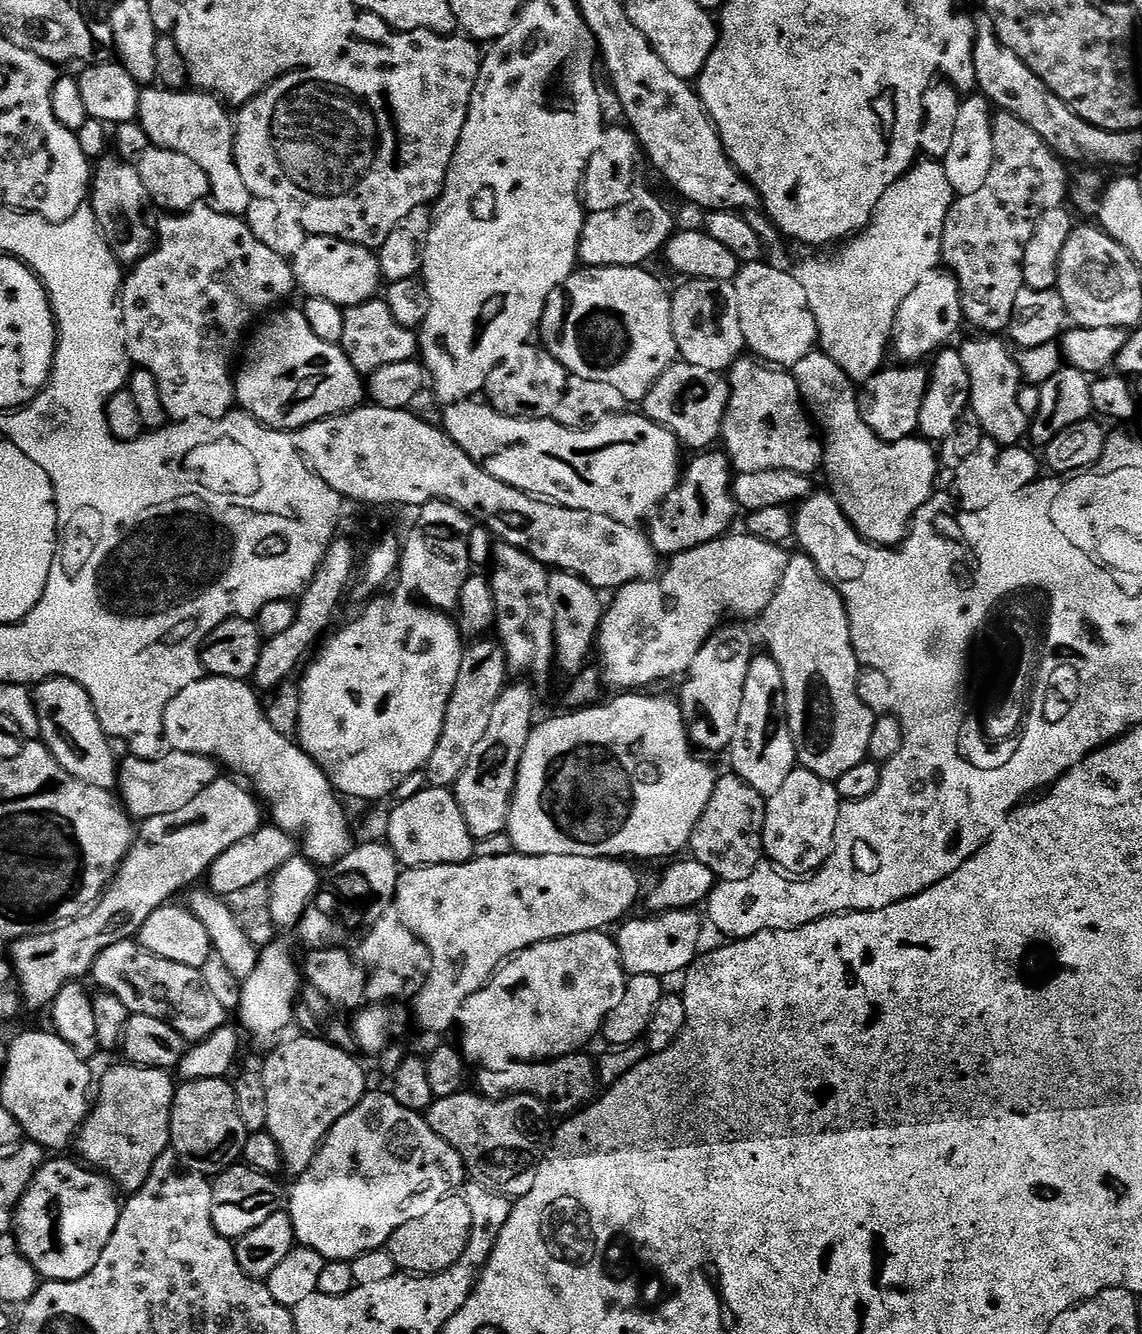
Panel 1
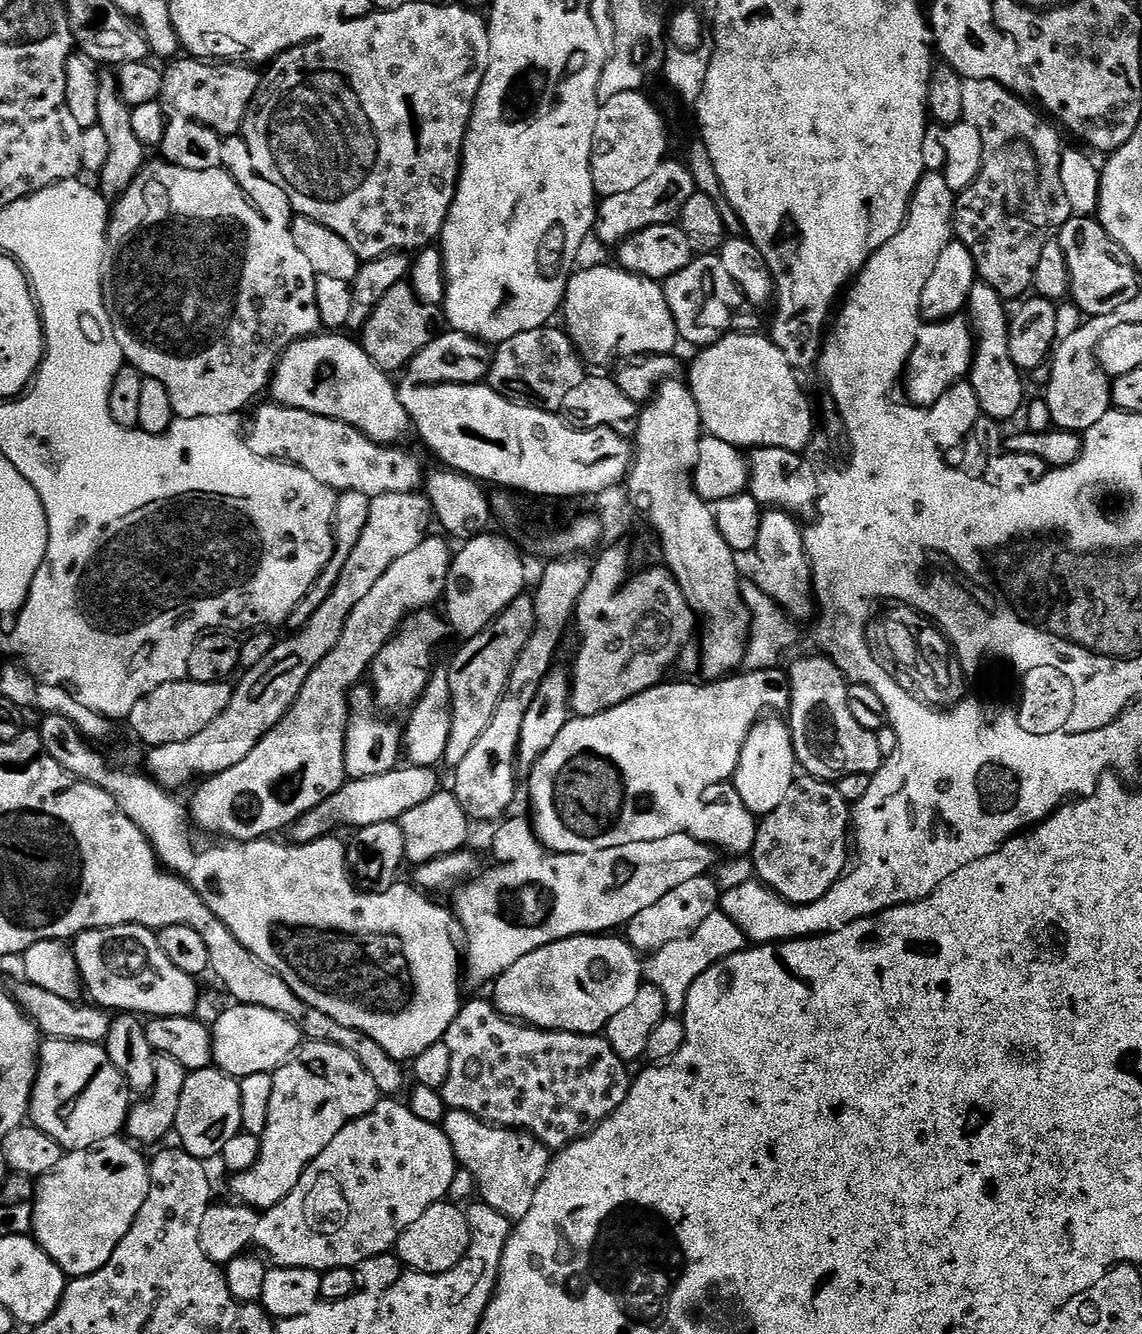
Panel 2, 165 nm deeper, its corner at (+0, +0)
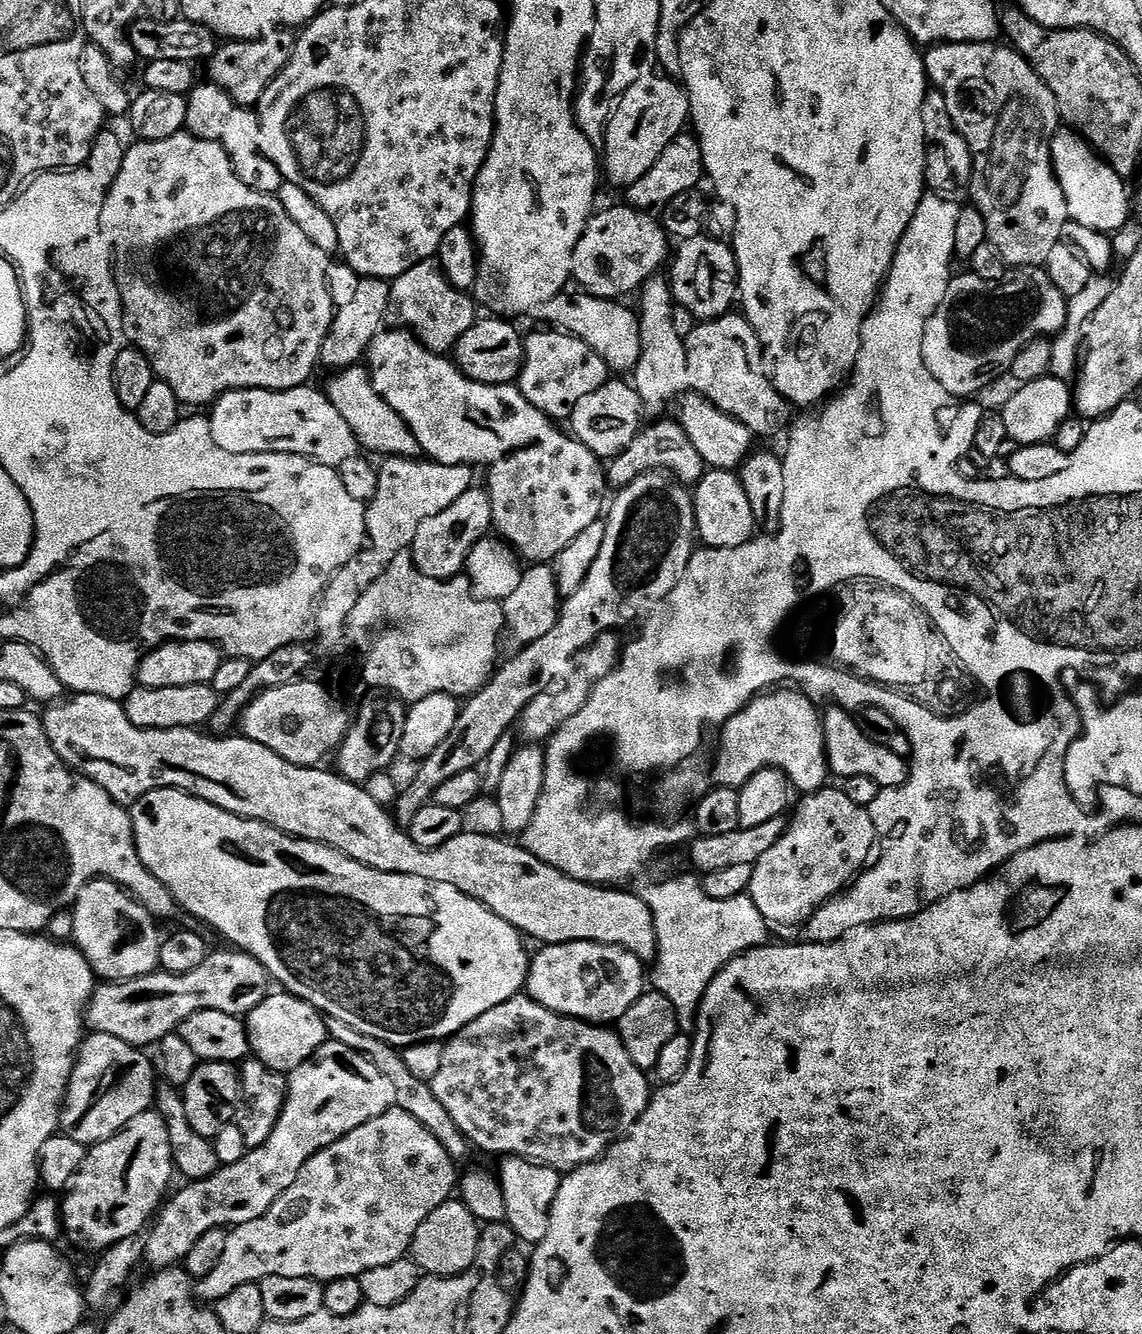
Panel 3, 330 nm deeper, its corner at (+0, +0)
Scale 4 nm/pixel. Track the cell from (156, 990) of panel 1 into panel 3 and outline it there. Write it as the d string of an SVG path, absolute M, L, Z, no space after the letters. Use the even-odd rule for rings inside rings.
M91 880L80 891L70 911L74 918L75 947L101 981L133 980L160 968L162 935L156 929L157 921L120 885L112 880Z

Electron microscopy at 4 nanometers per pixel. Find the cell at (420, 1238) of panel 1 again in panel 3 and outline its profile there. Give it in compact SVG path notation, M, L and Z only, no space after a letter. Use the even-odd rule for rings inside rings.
M463 1199L448 1200L412 1235L410 1259L429 1276L461 1276L476 1261L482 1224Z

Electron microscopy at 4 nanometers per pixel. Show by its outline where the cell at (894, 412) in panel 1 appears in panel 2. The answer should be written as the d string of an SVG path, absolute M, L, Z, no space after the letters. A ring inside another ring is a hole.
M963 315L951 316L949 320L934 320L920 325L916 349L908 360L906 381L907 399L917 408L929 410L950 390L950 386L961 383L971 373L972 361L976 358L976 338L972 325Z

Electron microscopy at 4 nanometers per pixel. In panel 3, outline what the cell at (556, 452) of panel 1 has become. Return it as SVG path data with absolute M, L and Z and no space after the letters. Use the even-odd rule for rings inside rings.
M381 330L373 338L366 353L368 376L372 379L374 390L406 422L420 444L420 452L437 464L458 466L466 464L491 466L497 464L504 456L517 452L519 448L528 447L537 439L536 431L546 424L546 417L535 411L530 402L521 394L519 387L512 384L483 384L474 382L462 375L460 369L447 355L426 350L423 344L406 330L388 332Z

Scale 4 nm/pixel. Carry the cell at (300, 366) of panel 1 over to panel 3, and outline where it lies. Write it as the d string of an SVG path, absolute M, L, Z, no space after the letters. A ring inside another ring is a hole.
M357 366L337 371L336 376L326 388L326 397L334 410L345 419L345 424L356 436L361 449L369 448L372 452L381 452L381 457L402 456L412 458L420 452L420 444L406 426L406 422L374 390L372 379L368 376L367 367Z

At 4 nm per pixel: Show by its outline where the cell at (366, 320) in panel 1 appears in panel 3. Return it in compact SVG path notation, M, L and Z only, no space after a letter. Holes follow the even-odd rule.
M435 259L418 262L418 266L410 266L406 274L391 281L388 311L393 317L396 315L400 323L397 325L407 329L426 350L441 354L451 353L458 338L462 338L462 334L466 334L466 330L470 330L470 326L474 326L478 319L478 308L473 297L452 287Z

